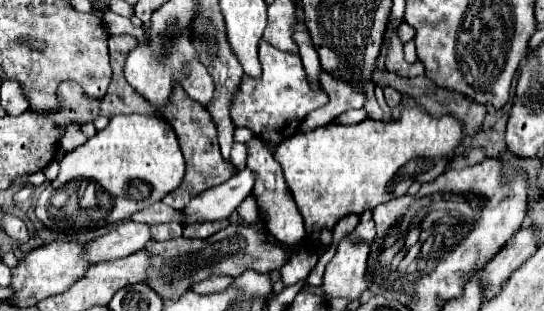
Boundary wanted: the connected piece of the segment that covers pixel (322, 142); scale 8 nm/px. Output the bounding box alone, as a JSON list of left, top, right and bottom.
[274,107,462,245]

